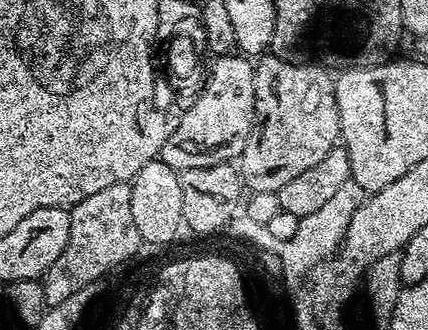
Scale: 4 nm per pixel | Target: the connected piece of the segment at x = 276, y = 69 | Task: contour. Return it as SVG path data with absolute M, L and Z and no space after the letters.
M265 55L253 66L255 75L255 111L257 119L253 133L247 139L239 158L239 172L244 185L254 193L271 191L278 194L291 179L302 175L319 163L334 146L341 135L339 107L335 103L334 78L317 65L305 65L295 61L284 61L272 55Z

